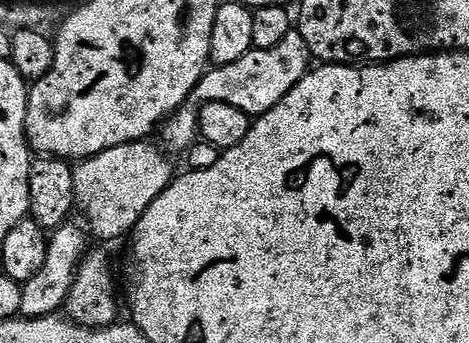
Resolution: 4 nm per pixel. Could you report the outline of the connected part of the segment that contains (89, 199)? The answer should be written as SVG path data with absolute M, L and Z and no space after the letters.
M146 140L112 147L81 161L74 168L73 189L76 190L77 207L86 215L84 224L89 235L98 240L129 237L144 210L160 198L173 177L174 170L169 160Z

